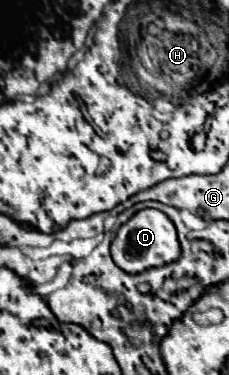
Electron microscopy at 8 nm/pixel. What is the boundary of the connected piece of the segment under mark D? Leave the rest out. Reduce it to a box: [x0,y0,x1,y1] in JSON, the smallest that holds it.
[111,209,181,273]

